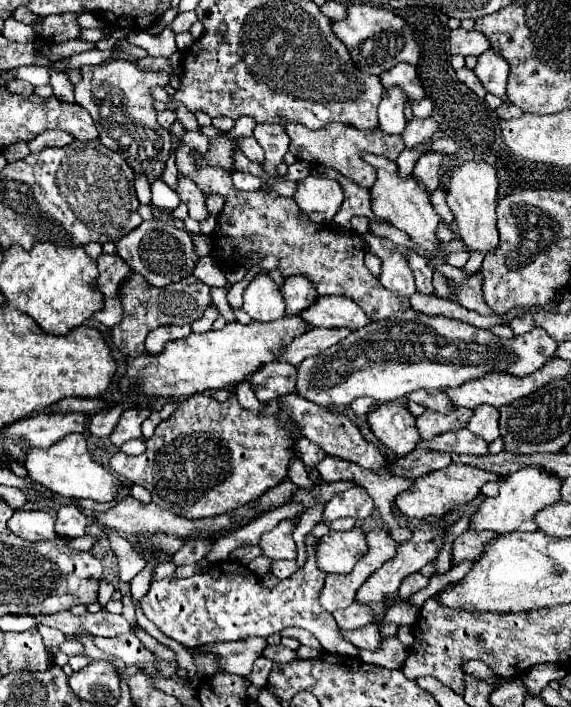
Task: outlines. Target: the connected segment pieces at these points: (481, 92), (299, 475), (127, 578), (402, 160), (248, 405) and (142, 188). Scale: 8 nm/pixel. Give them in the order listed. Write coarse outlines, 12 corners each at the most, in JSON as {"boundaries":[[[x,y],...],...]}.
{"boundaries":[[[457,70],[459,78],[479,98],[487,94],[473,70]],[[295,458],[289,464],[293,484],[313,488],[313,480],[305,472],[305,464]],[[105,528],[119,558],[121,580],[130,583],[147,564],[123,536]],[[429,144],[419,152],[403,152],[397,158],[399,176],[411,176],[417,158],[429,150]],[[250,378],[240,382],[236,388],[241,406],[259,412],[263,403],[256,398]],[[145,176],[135,178],[139,204],[151,202],[151,190]]]}

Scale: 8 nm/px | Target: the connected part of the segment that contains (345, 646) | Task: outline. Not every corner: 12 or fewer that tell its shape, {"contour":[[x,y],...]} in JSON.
{"contour":[[319,538],[273,590],[219,562],[153,580],[141,610],[187,648],[309,630],[355,658],[319,606]]}

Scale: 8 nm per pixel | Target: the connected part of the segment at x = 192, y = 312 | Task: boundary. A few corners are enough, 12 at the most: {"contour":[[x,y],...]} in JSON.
{"contour":[[131,272],[119,288],[123,320],[111,340],[123,356],[163,324],[191,324],[211,304],[193,274],[155,288]]}

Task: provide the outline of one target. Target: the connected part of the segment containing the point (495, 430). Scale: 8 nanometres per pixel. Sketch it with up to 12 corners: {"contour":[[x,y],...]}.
{"contour":[[481,404],[467,428],[483,440],[499,436],[499,410]]}

